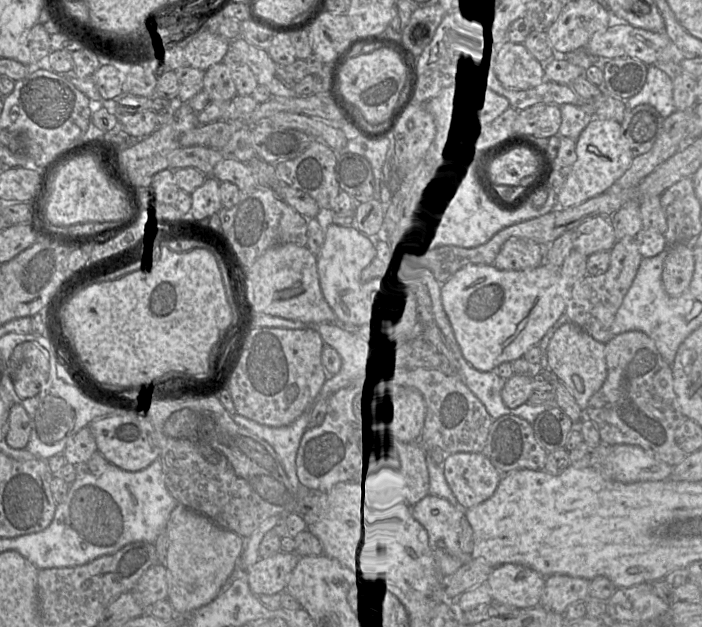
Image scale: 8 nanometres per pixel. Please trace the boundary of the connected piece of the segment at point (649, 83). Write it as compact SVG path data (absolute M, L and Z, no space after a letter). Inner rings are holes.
M649 66L646 82L636 95L628 98L625 103L628 109L641 104L653 106L665 118L676 111L673 101L673 83L670 72L656 66Z

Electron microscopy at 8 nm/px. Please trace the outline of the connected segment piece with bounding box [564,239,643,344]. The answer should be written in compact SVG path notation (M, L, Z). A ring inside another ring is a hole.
M634 239L617 240L609 253L610 265L605 273L597 276L586 275L570 289L564 313L568 317L568 322L604 344L614 336L611 333L611 325L643 259Z

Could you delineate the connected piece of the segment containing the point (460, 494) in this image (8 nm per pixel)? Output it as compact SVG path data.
M482 452L447 454L443 469L457 503L464 508L477 506L489 499L502 476Z

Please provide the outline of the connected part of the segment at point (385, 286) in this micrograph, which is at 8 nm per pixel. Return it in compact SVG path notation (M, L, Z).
M330 224L326 228L325 242L318 258L318 274L322 293L334 311L338 322L344 325L362 326L389 316L396 294L396 278L378 276L368 282L361 281L361 272L371 264L377 254L373 240L355 227Z

